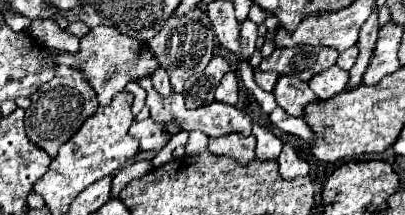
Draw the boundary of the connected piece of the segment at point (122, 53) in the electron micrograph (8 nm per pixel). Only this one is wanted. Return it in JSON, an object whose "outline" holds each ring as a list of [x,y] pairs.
{"outline":[[[99,26],[87,32],[85,36],[79,38],[79,52],[57,52],[57,56],[51,56],[55,64],[67,64],[69,68],[81,70],[85,80],[97,90],[97,98],[101,106],[107,106],[115,94],[119,94],[127,82],[139,80],[143,76],[151,76],[153,70],[159,66],[155,56],[149,52],[149,48],[133,38],[127,38],[119,34],[115,28]]]}

